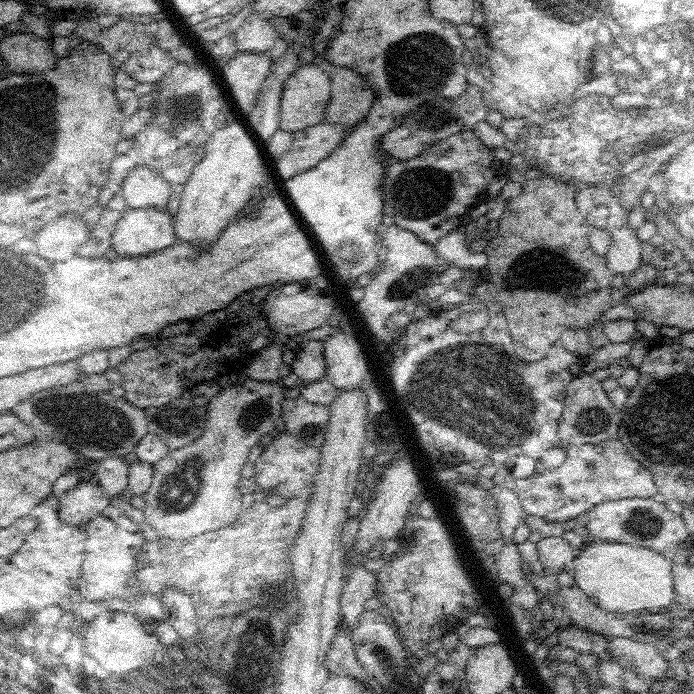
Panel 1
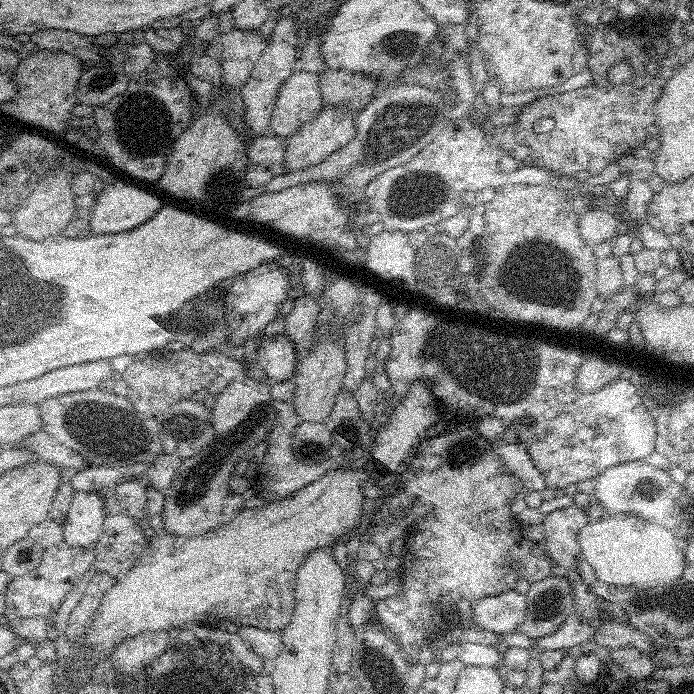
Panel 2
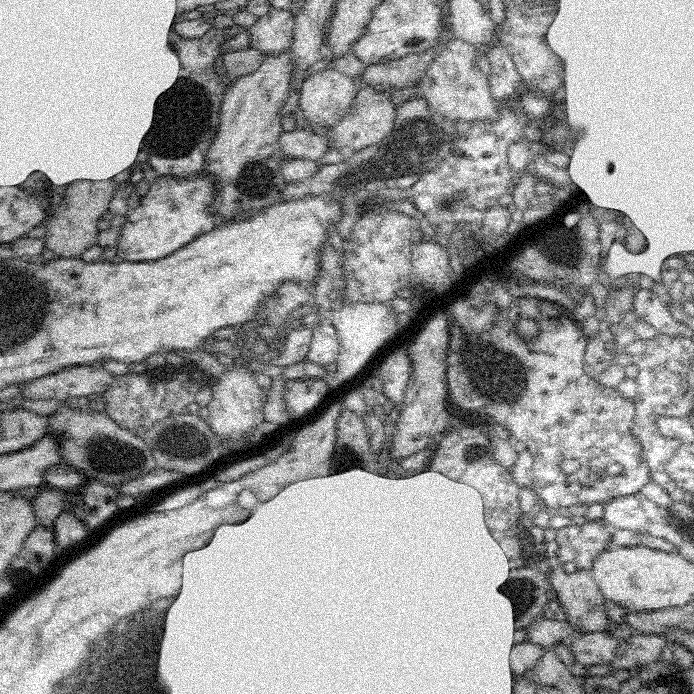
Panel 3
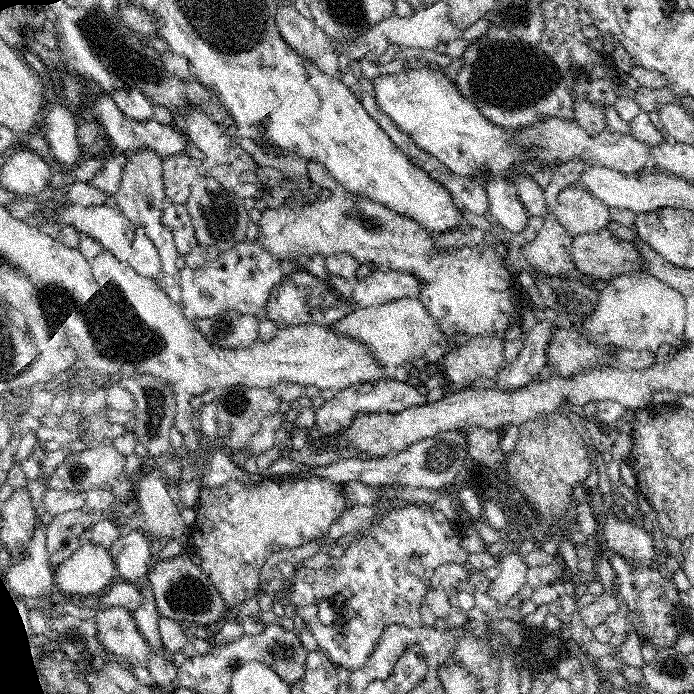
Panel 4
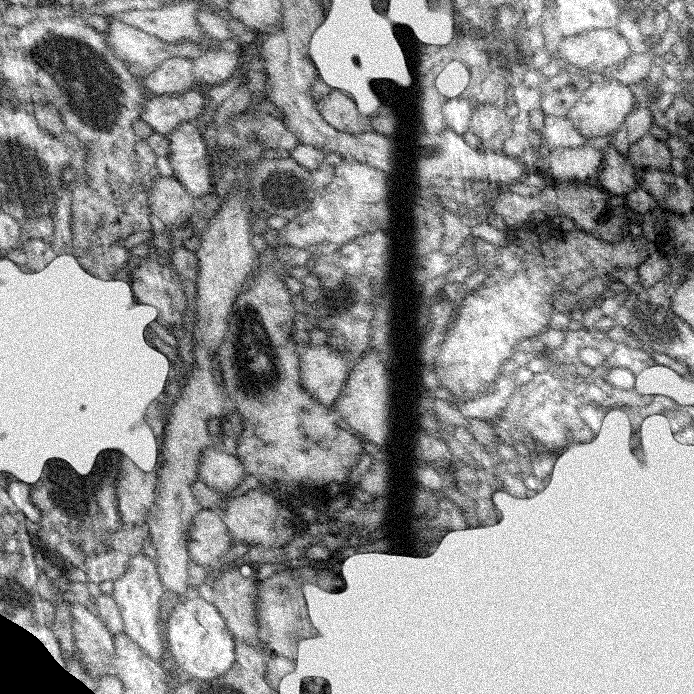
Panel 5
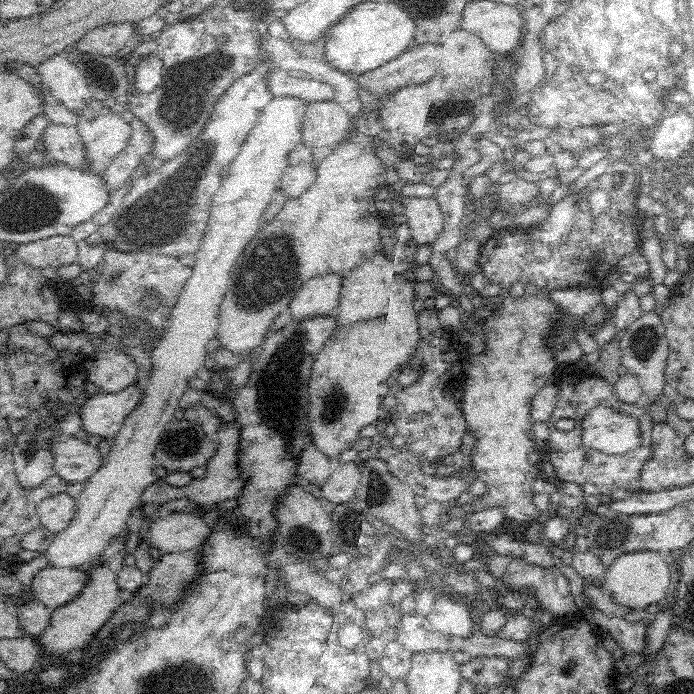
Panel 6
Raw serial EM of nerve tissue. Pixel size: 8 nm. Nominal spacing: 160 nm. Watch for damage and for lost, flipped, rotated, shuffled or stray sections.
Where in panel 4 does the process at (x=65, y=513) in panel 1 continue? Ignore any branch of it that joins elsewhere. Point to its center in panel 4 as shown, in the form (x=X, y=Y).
(x=25, y=174)

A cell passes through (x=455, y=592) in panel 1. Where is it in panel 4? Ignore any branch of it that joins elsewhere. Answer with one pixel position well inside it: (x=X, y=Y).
(x=237, y=528)

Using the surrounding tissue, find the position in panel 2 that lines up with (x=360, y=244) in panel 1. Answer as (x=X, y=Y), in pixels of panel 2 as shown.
(x=353, y=249)

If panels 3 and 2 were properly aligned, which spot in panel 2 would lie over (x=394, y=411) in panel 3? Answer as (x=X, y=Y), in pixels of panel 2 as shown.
(x=391, y=405)

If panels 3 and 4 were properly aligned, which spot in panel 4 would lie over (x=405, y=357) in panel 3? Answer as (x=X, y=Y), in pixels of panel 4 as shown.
(x=365, y=412)

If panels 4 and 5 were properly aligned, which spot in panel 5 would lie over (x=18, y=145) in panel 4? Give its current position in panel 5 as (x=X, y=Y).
(x=215, y=0)

